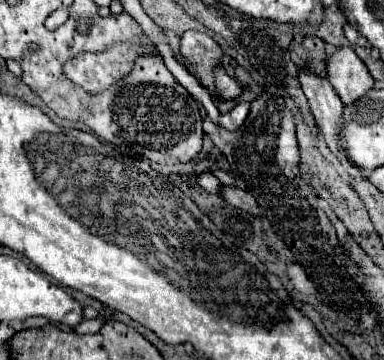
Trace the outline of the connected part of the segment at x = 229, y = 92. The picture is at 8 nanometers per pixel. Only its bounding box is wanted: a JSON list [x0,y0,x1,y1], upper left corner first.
[214,70,242,100]

